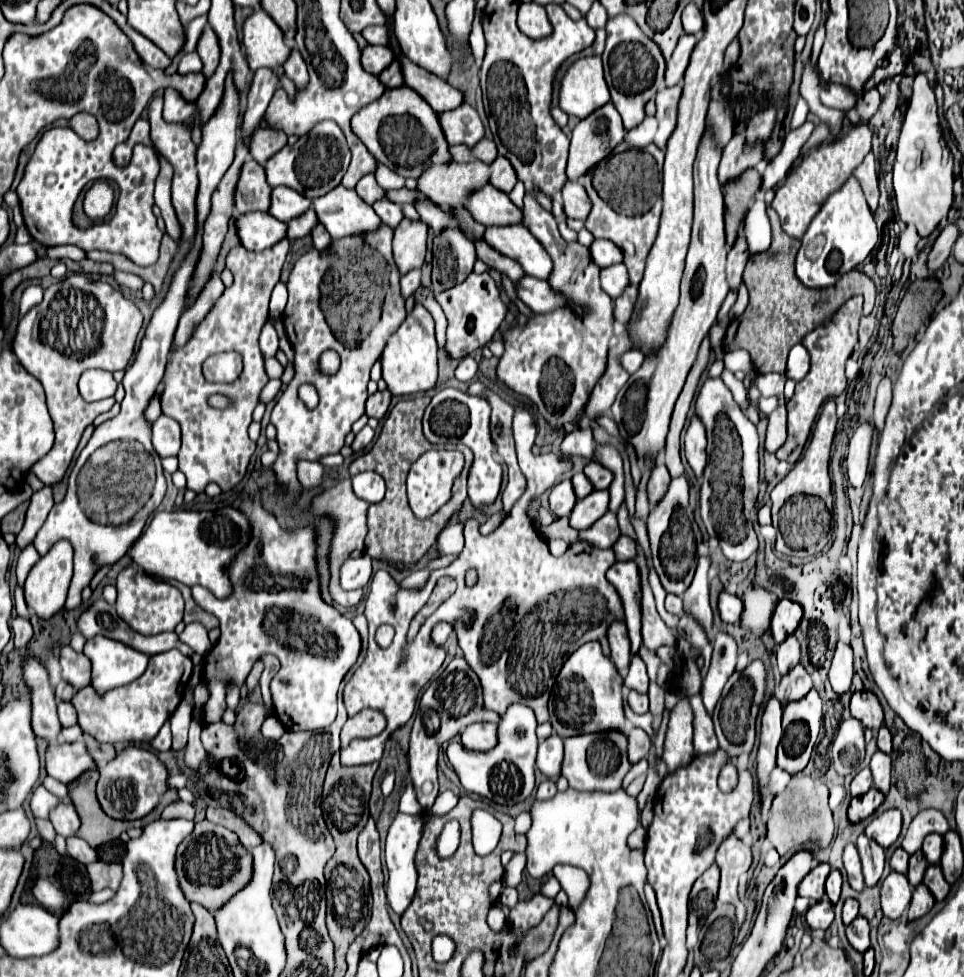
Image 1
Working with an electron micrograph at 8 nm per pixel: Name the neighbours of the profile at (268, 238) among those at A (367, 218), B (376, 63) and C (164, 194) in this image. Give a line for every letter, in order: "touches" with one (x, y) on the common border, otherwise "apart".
A: apart
B: apart
C: apart

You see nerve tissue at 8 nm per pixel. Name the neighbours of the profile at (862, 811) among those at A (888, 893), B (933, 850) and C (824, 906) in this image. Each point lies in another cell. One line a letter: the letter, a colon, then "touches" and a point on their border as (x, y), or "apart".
A: apart
B: apart
C: apart

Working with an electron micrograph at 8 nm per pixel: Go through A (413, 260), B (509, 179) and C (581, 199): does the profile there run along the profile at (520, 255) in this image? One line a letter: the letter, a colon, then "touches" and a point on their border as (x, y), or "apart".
A: apart
B: apart
C: apart

